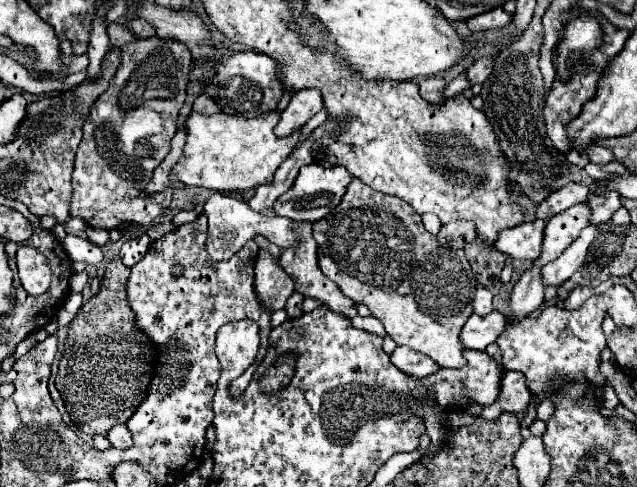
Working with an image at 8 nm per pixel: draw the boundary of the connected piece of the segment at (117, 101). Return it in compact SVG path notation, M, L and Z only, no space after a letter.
M147 38L133 40L123 46L123 60L115 76L109 82L109 88L95 100L89 118L83 126L83 140L77 148L75 168L73 168L73 200L71 216L83 218L89 226L95 228L121 228L127 220L141 226L151 226L171 204L171 190L159 192L147 198L141 198L139 192L151 180L153 170L163 162L163 156L169 152L171 138L175 136L175 122L181 106L185 104L185 88L191 70L191 52L185 44L173 38Z

